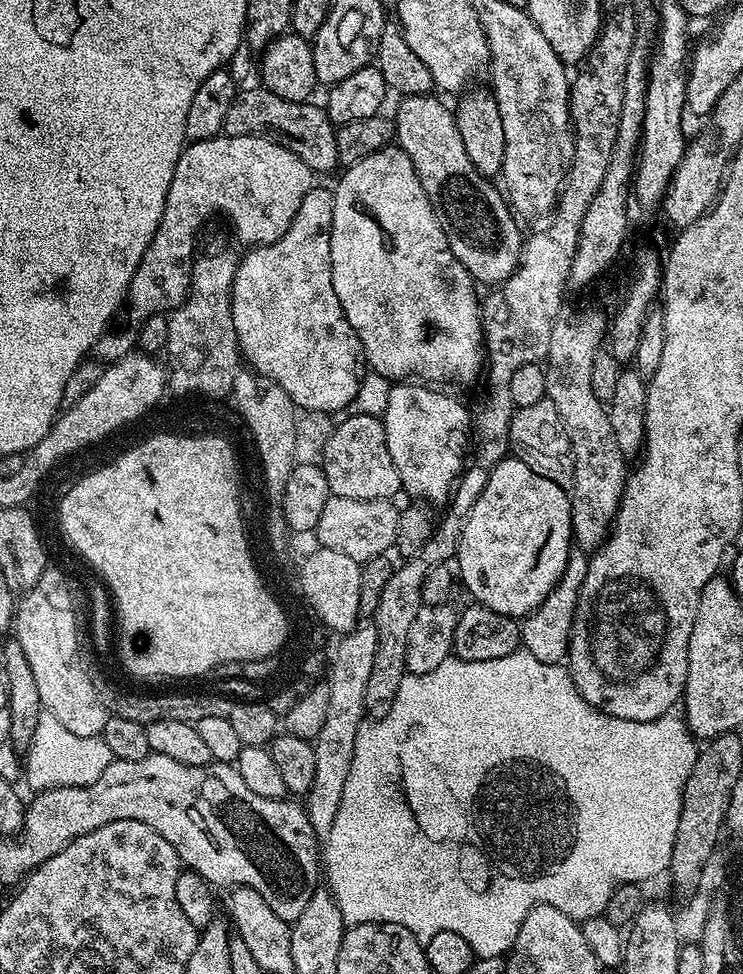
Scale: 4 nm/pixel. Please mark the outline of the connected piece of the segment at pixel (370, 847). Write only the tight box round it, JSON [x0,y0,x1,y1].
[322,650,698,958]

